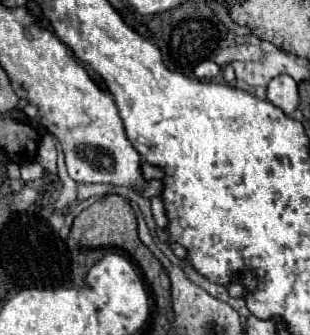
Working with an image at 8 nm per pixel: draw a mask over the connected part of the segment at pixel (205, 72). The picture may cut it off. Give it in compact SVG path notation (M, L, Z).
M203 61L193 69L193 75L197 79L215 79L215 77L219 77L219 73L221 73L221 67L213 61Z

